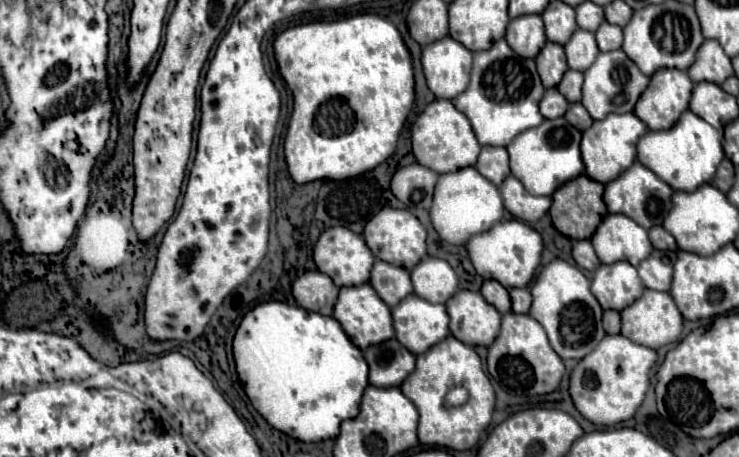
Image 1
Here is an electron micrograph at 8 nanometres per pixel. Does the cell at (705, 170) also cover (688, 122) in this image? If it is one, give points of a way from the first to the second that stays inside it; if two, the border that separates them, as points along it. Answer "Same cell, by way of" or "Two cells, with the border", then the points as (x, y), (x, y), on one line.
Same cell, by way of (691, 139)

